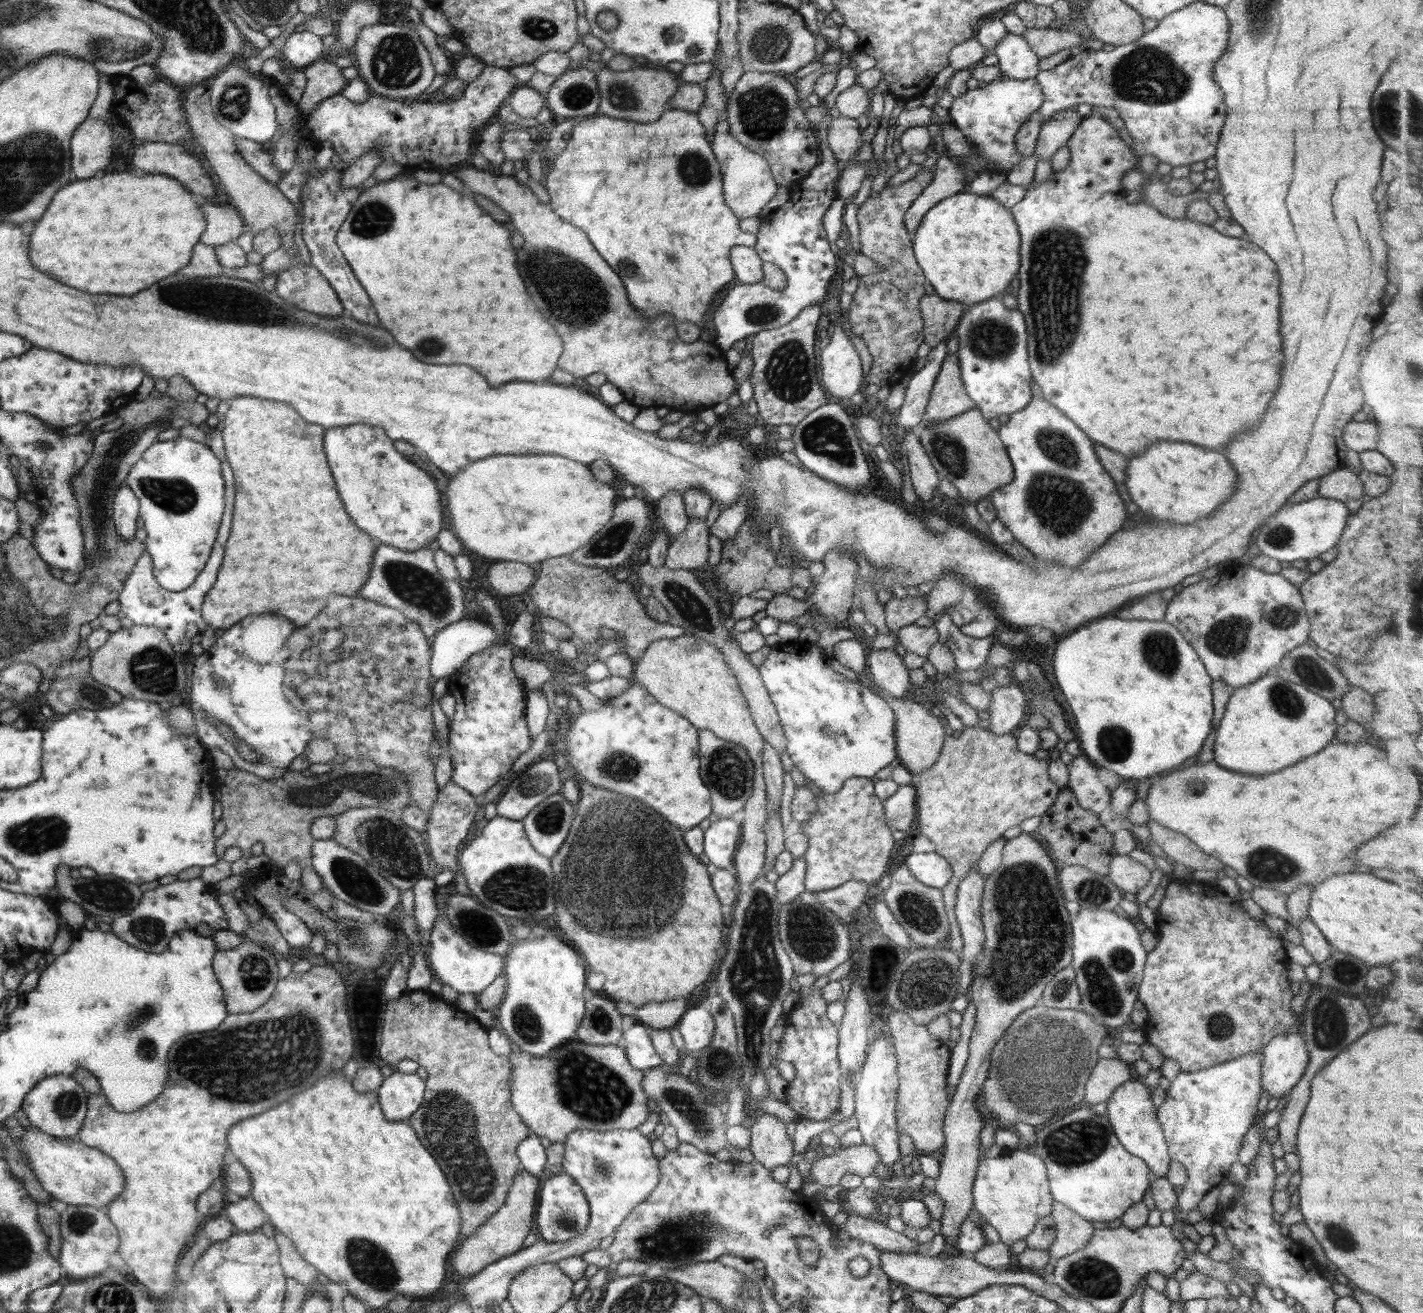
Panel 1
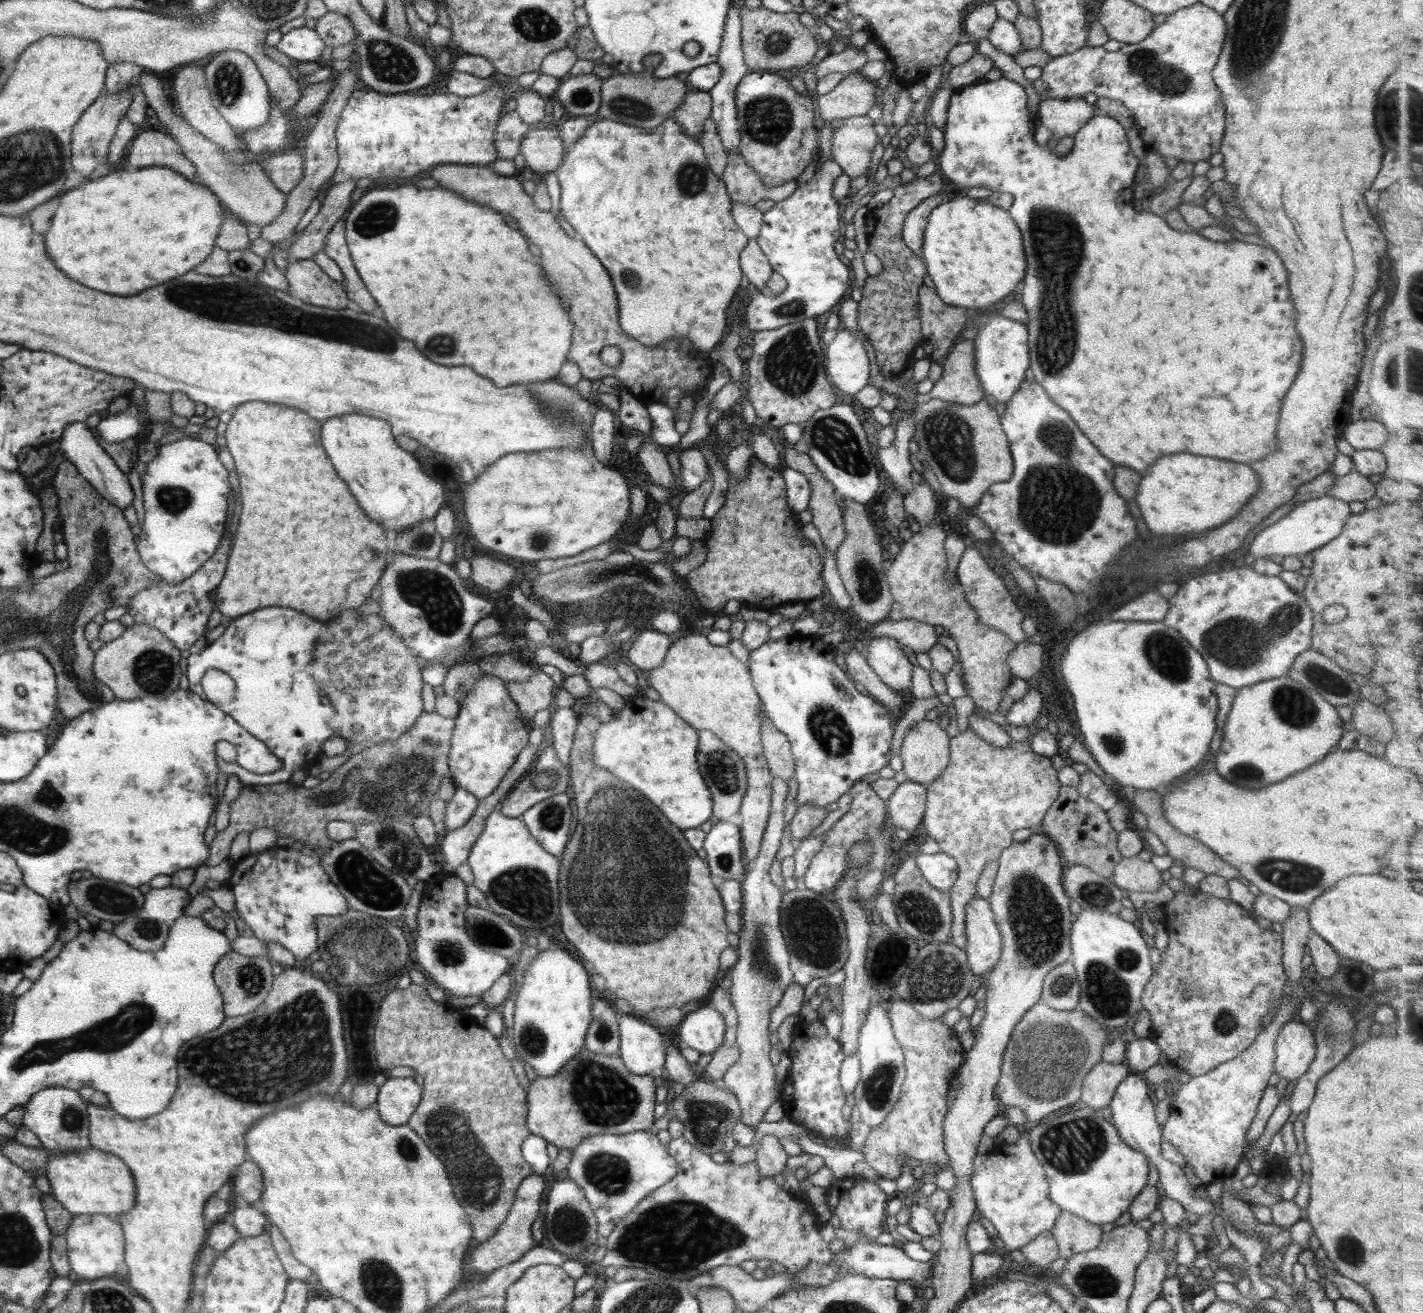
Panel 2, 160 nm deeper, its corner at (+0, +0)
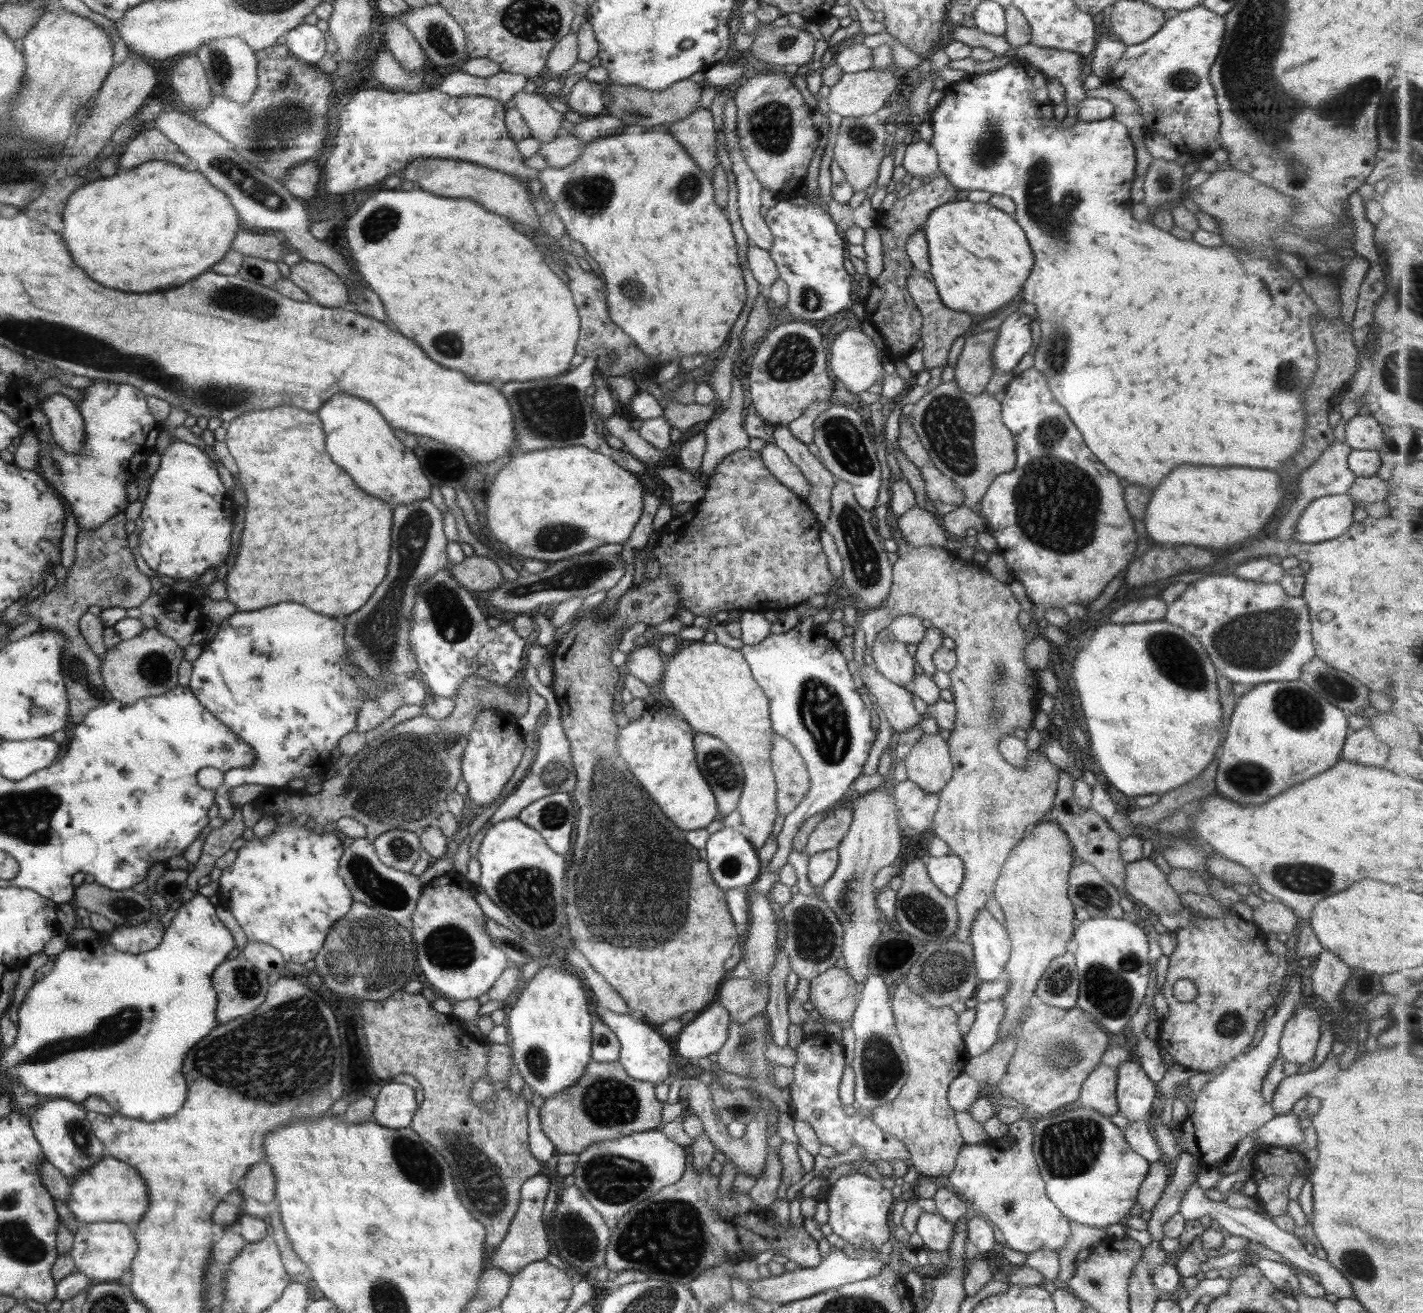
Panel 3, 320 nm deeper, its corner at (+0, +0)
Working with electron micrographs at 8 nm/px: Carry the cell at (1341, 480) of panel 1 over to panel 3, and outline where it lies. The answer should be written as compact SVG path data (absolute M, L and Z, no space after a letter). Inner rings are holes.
M1376 474L1369 477L1358 476L1352 483L1348 496L1355 503L1366 506L1373 503L1383 503L1388 493L1387 476Z

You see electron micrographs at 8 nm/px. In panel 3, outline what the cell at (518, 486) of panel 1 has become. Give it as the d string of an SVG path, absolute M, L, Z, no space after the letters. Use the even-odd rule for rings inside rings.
M568 446L567 448L546 448L529 451L528 453L519 452L514 454L490 484L490 490L483 502L485 503L486 524L488 524L489 532L493 533L498 542L506 544L511 552L541 561L561 561L577 554L588 553L589 550L605 544L626 542L642 515L642 496L644 496L644 485L639 475L630 474L628 470L618 466L610 456L604 456L604 454L589 450L586 446Z

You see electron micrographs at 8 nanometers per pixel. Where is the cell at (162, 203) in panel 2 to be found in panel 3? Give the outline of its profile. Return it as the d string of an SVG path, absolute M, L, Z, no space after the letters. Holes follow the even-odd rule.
M144 162L124 174L102 178L78 188L63 212L62 238L72 258L96 282L128 292L170 290L211 270L231 249L236 233L244 226L227 194L214 188L200 172L188 172L170 162Z

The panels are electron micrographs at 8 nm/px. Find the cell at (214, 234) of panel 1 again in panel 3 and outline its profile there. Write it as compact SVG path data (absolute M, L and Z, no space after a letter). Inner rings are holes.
M245 227L236 233L231 248L240 252L241 255L257 256L272 262L284 259L288 252L288 246L280 235L260 235Z

